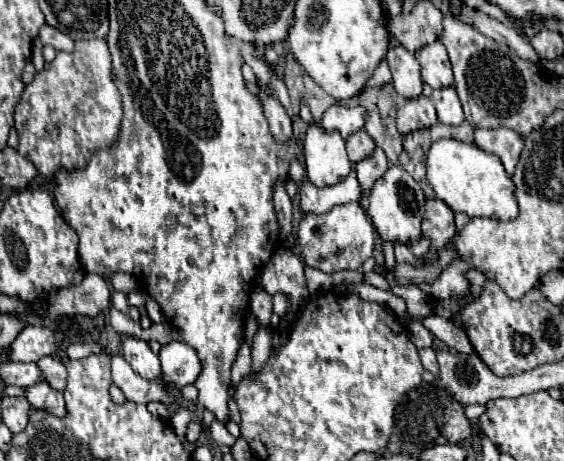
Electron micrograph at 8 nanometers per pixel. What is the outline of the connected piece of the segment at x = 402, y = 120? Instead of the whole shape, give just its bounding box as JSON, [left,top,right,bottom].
[397,95,437,135]

